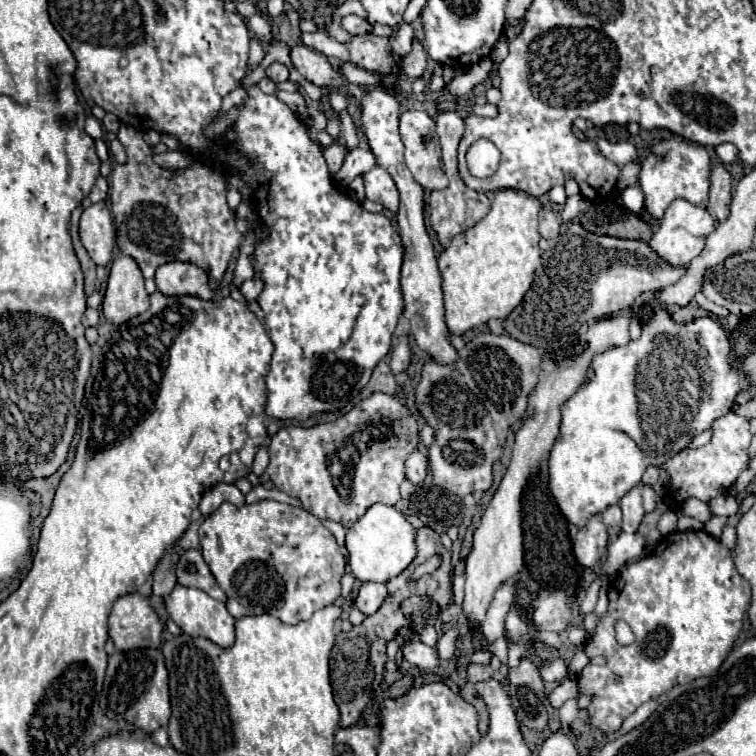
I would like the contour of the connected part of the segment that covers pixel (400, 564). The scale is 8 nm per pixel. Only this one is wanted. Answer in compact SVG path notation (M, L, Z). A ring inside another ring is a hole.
M370 506L366 514L348 528L346 534L346 548L350 552L352 574L362 582L388 582L390 578L398 576L402 570L408 568L408 564L416 556L414 536L416 530L406 520L406 516L398 512L394 506Z

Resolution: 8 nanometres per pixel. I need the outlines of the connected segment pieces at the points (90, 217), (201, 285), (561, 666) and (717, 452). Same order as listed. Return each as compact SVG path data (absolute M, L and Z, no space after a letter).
M96 202L82 212L80 218L80 240L98 266L106 266L112 260L112 250L116 242L116 228L112 220L110 206L106 202Z
M168 262L160 266L156 270L156 286L164 296L198 296L202 300L222 300L233 290L228 284L216 294L208 286L208 274L186 262Z
M556 656L540 670L540 674L544 682L562 682L568 676L568 666L562 656Z
M728 412L724 418L714 420L714 436L708 444L700 448L684 448L664 462L668 472L668 494L676 504L686 502L688 498L698 498L710 502L730 490L738 480L742 470L748 468L748 446L750 446L750 426L746 418L740 418L736 412Z

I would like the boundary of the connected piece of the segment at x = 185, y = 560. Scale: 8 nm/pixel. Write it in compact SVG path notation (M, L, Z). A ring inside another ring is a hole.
M186 550L180 556L180 560L176 564L176 578L178 578L180 586L204 590L208 596L212 596L214 600L220 600L220 602L228 600L226 594L222 592L222 588L218 588L218 582L214 580L200 550Z

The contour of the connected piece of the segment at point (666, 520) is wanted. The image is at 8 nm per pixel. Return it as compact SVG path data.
M668 510L668 512L662 514L662 518L658 520L658 530L660 530L662 536L676 530L676 512L674 510Z

